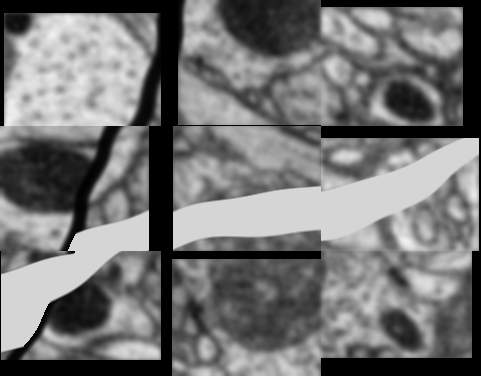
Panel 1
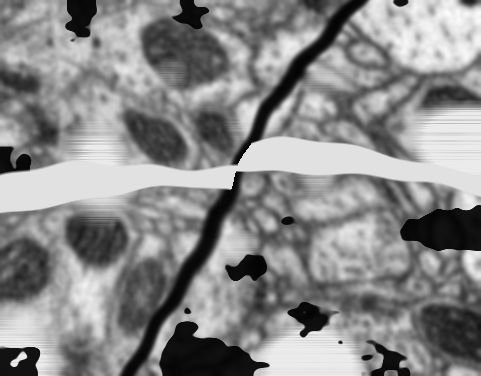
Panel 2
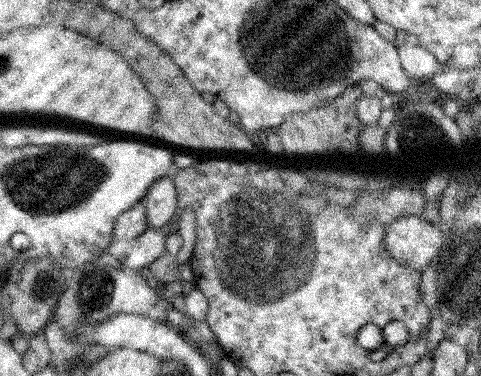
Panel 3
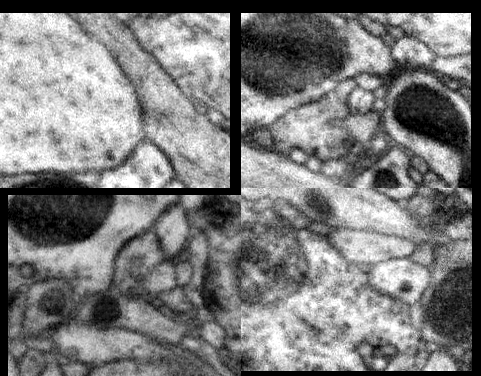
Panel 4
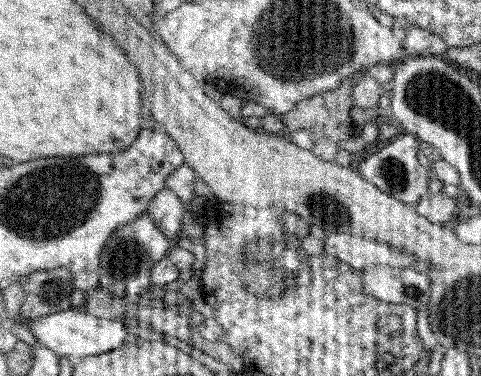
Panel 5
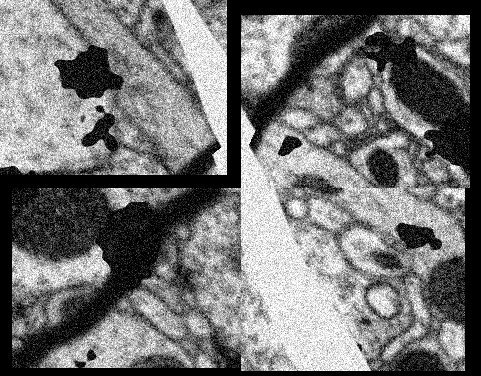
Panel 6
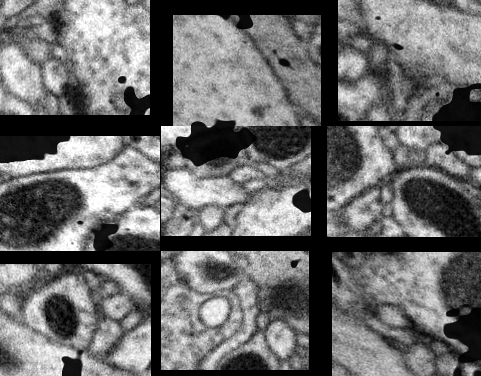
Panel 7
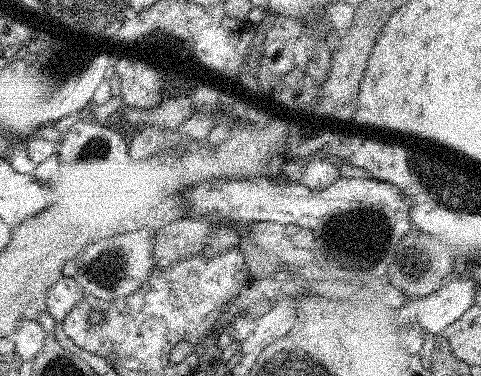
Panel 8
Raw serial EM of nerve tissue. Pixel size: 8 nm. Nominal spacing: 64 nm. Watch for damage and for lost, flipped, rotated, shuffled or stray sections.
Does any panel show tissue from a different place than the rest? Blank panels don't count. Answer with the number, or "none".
2

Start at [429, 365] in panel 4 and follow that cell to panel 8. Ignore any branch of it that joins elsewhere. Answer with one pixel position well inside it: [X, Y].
[28, 341]

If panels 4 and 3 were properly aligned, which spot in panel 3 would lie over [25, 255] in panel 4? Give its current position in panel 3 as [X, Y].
[19, 225]

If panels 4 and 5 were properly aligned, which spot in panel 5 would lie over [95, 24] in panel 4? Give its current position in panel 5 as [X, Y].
[106, 12]

